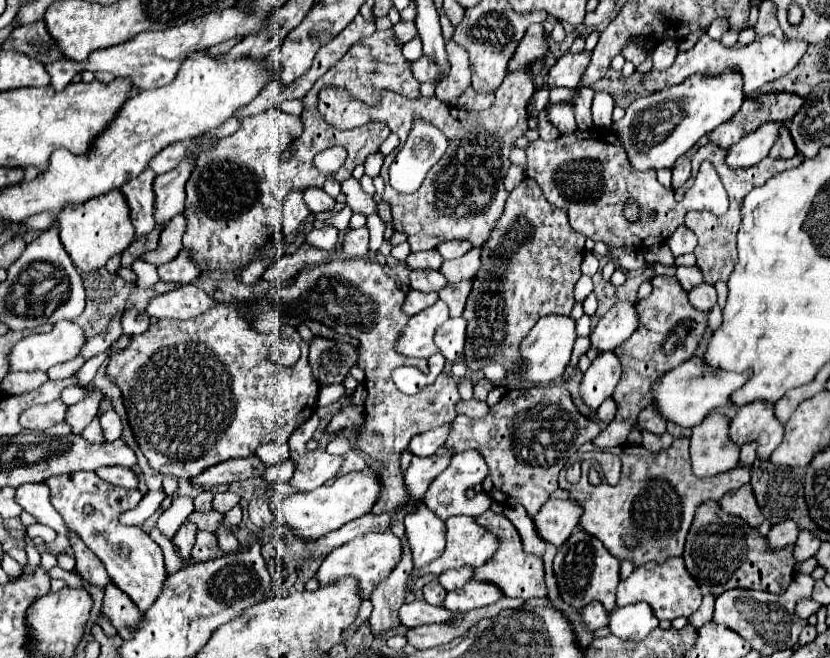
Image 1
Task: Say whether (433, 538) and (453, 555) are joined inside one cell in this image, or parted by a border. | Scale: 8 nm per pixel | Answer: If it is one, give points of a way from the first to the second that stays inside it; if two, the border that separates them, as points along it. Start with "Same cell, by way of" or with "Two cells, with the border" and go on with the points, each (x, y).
Two cells, with the border (415, 569), (427, 567), (434, 560), (438, 560), (441, 553), (444, 553), (445, 521)

